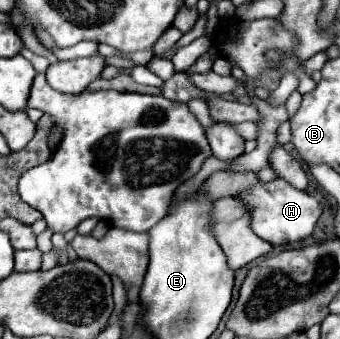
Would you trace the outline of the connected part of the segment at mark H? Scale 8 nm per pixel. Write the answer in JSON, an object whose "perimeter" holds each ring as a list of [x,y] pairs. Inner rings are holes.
{"perimeter":[[[277,178],[269,184],[257,182],[255,186],[243,190],[249,194],[249,202],[253,202],[253,232],[273,246],[281,246],[287,242],[297,242],[313,234],[317,220],[321,218],[321,204],[303,190],[293,188],[289,182]]]}

